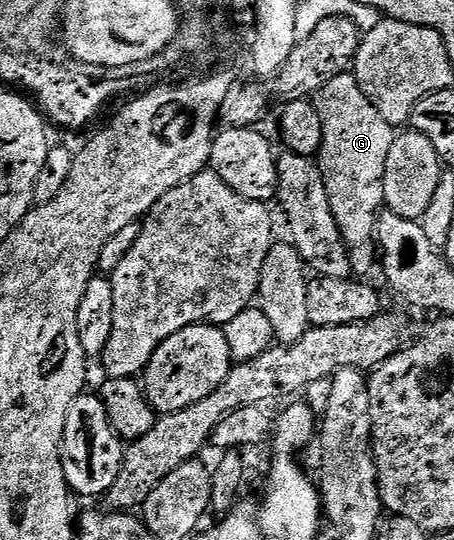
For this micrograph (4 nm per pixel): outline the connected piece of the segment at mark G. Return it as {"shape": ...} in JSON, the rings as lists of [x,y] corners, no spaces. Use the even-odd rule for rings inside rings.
{"shape":[[[351,71],[330,76],[319,88],[320,93],[314,96],[314,103],[322,126],[322,142],[318,153],[320,173],[324,176],[326,194],[330,198],[330,210],[338,222],[342,238],[348,243],[353,273],[364,274],[360,272],[368,272],[378,264],[378,217],[384,204],[384,166],[392,145],[394,128],[386,122],[386,118],[382,118],[382,114],[378,114]]]}

